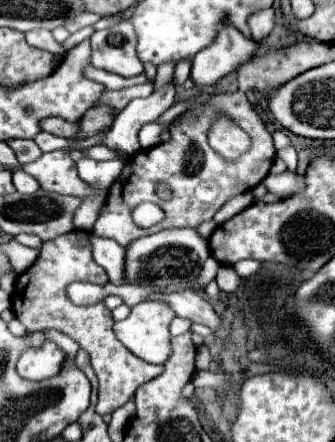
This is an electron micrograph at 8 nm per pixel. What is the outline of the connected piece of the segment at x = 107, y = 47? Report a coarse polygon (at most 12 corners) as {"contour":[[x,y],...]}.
{"contour":[[129,19],[93,33],[91,63],[141,75]]}

